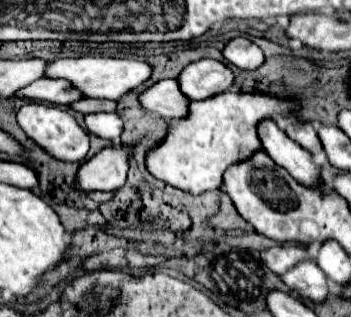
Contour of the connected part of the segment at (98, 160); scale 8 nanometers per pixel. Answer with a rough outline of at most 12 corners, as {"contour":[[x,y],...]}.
{"contour":[[101,149],[75,175],[79,191],[117,191],[129,149]]}

